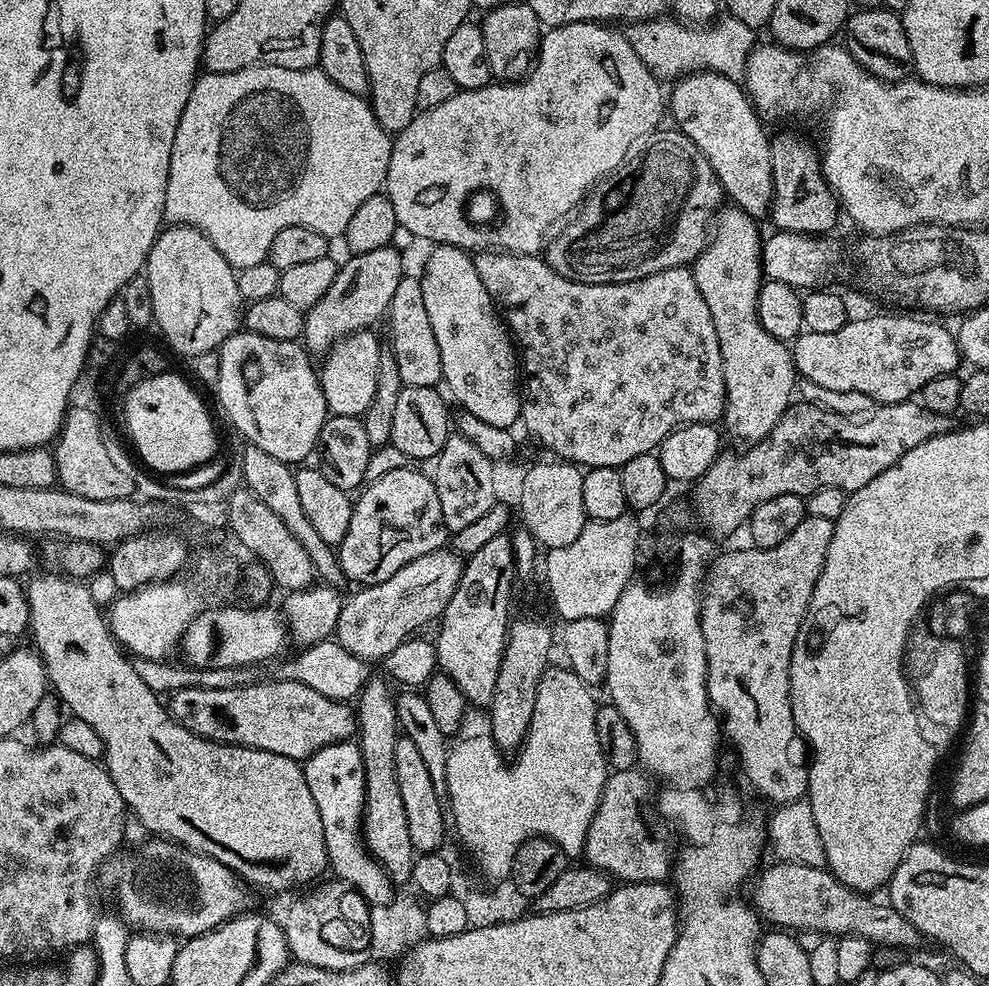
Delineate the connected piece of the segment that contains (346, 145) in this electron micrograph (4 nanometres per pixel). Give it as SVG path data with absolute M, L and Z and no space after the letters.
M255 64L242 70L234 70L226 74L205 71L197 75L196 85L190 90L190 98L186 102L186 110L182 110L182 118L178 122L178 130L174 134L174 146L170 154L170 174L166 182L165 217L173 225L185 224L187 228L197 228L226 258L230 267L237 270L246 266L258 266L268 258L270 242L286 226L306 226L309 230L318 230L318 234L329 238L343 237L346 226L350 226L350 218L354 218L354 210L366 202L366 198L377 195L384 187L386 170L390 166L393 137L372 113L371 103L364 96L350 94L350 90L342 90L338 82L330 82L319 67L290 70L282 66Z

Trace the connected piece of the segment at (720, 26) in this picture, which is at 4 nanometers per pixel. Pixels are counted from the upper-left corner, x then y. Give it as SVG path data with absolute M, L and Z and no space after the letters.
M727 14L707 26L697 26L680 18L664 19L641 20L633 23L632 29L626 32L630 46L634 46L634 54L642 58L644 65L656 75L657 80L675 82L692 72L717 72L734 81L743 77L748 56L758 40L757 33L746 26L746 22L738 22Z

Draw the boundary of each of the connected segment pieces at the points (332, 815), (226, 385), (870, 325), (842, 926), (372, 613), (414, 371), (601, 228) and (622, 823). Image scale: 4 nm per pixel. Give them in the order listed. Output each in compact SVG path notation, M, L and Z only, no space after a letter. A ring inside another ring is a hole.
M343 740L340 744L331 744L318 750L313 756L303 761L306 786L310 786L310 794L314 798L314 806L318 806L318 818L322 818L322 838L326 838L326 854L328 855L328 868L336 871L341 881L355 888L362 898L370 905L389 904L393 901L394 885L387 872L376 861L368 849L364 847L362 825L364 822L364 791L366 778L364 777L364 763L360 753L359 743L352 740Z
M237 330L230 339L220 345L218 351L220 369L214 392L220 399L229 422L245 436L243 439L247 443L258 446L258 450L266 450L266 454L270 454L273 458L293 466L307 461L304 459L311 452L313 455L317 451L316 443L320 431L328 421L330 413L326 406L326 398L322 394L317 369L315 367L312 369L313 357L306 351L303 343L295 340L262 338L262 334Z
M868 316L865 320L849 319L842 330L834 334L814 334L801 332L790 344L792 361L797 373L809 380L812 386L826 386L826 390L839 392L857 392L867 396L877 405L903 404L911 401L930 382L942 374L953 374L962 364L960 346L955 335L947 332L940 324L931 324L928 320L918 320L914 316Z
M780 860L766 868L751 885L750 903L767 923L768 920L772 923L769 925L777 929L807 930L821 934L829 932L832 938L861 936L873 946L882 948L911 950L916 943L921 943L920 931L905 916L898 914L891 904L875 904L867 895L847 888L827 867L800 864L796 860Z
M447 547L414 558L398 574L386 578L386 582L361 587L344 600L336 623L335 641L360 660L383 661L396 646L419 633L423 624L439 621L450 598L454 598L454 590L458 590L463 573L464 560Z
M405 274L398 282L398 290L394 290L394 298L390 298L390 306L386 313L387 320L388 336L392 339L390 350L394 354L394 362L398 362L398 374L402 378L404 387L436 388L444 379L442 355L439 353L434 329L430 326L429 315L426 314L422 286L415 275L412 277L412 274Z
M676 130L673 133L665 140L651 141L652 149L640 160L640 173L632 184L628 201L613 216L606 217L600 224L600 200L596 194L589 194L575 215L563 225L565 228L547 241L546 263L558 275L567 280L577 280L579 284L625 284L662 270L683 268L700 257L709 242L714 217L725 199L724 190L702 150L698 150L698 146L694 146L683 132Z
M639 767L613 771L602 790L598 810L590 822L588 837L584 840L583 859L591 867L608 873L620 882L664 882L669 879L674 863L674 852L656 833L652 825L654 788L649 773ZM649 780L649 781L648 781Z

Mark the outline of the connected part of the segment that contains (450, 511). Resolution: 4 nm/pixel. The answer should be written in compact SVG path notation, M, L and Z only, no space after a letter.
M454 432L449 435L434 467L436 470L433 470L432 477L438 490L442 520L450 534L470 526L498 502L493 461L486 458L482 450L478 450L478 446L474 446L460 433Z

